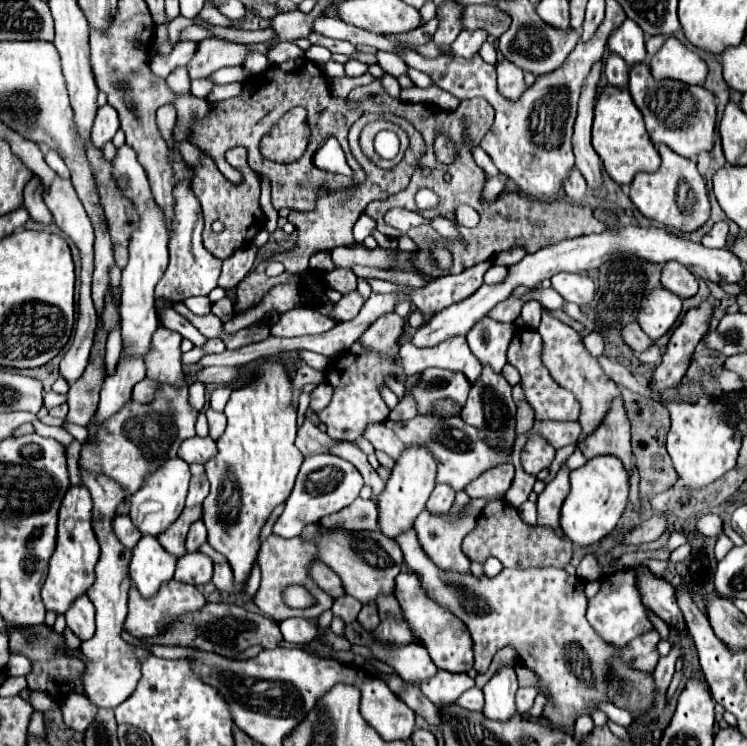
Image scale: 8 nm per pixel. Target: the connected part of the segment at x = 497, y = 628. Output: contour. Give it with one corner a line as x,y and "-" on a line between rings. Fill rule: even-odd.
415,530
401,534
401,536
397,538
397,544
401,546
403,556
405,556
405,562
409,564
409,568
411,568
415,574
421,576
421,582
425,584
427,594
429,594
433,600
437,600
441,606
449,608
459,620
465,622
465,626
467,626
467,630
471,632
471,638
473,638
473,650
475,650
475,666
473,666
473,668
475,668
479,674
487,672
487,668
489,668
489,664
491,664
495,652
499,652
499,650
503,650
503,648
513,648
513,650
517,652
517,656
519,656
519,662
521,662
523,666
525,666
525,662
527,662
527,668
537,676
537,680
539,680
539,684
541,684
539,692
549,690
549,698
547,698
547,704
545,704
545,708
543,708
543,718
545,718
553,728
571,730
571,726
575,724
575,720
577,720
579,716
591,716
595,710
599,710
599,706
597,706
599,702
609,702
609,698
607,698
607,686
609,686
609,678
611,678
609,675
612,673
611,658
613,658
614,649
611,646
607,646
607,644
595,634
595,630
589,626
589,622
585,620
587,598
585,598
585,594
583,594
583,586
585,586
585,581
583,579
579,580
577,576
569,576
569,574
567,574
565,570
561,570
561,568
527,568
527,570
503,568
495,578
487,578
487,576
485,576
485,578
479,580
479,578
475,578
473,574
457,574
457,572
443,572
443,570
439,570
439,568
425,556
425,552
421,550
421,546
419,546
419,542
417,542
417,536
415,536
-
571,642
577,642
579,648
567,648
567,644
571,644

